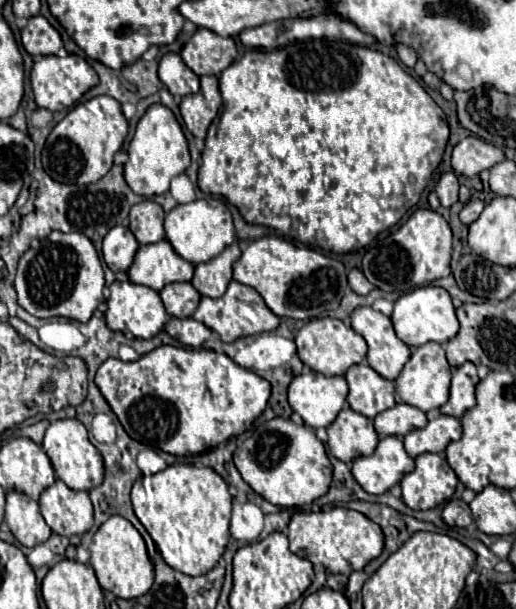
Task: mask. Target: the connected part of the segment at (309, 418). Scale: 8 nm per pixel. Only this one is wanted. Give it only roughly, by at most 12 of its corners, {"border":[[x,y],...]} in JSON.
{"border":[[303,368],[289,404],[311,428],[329,426],[347,382]]}

